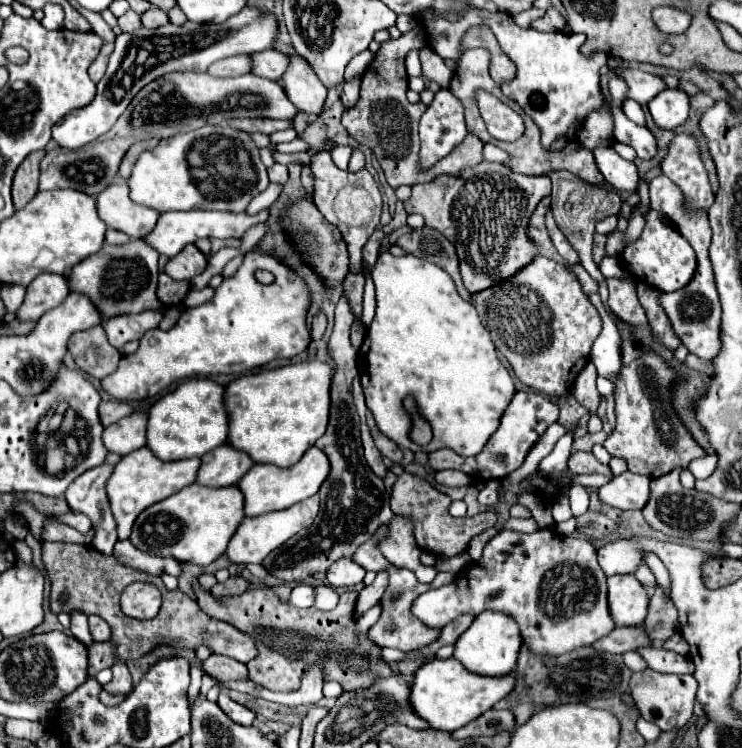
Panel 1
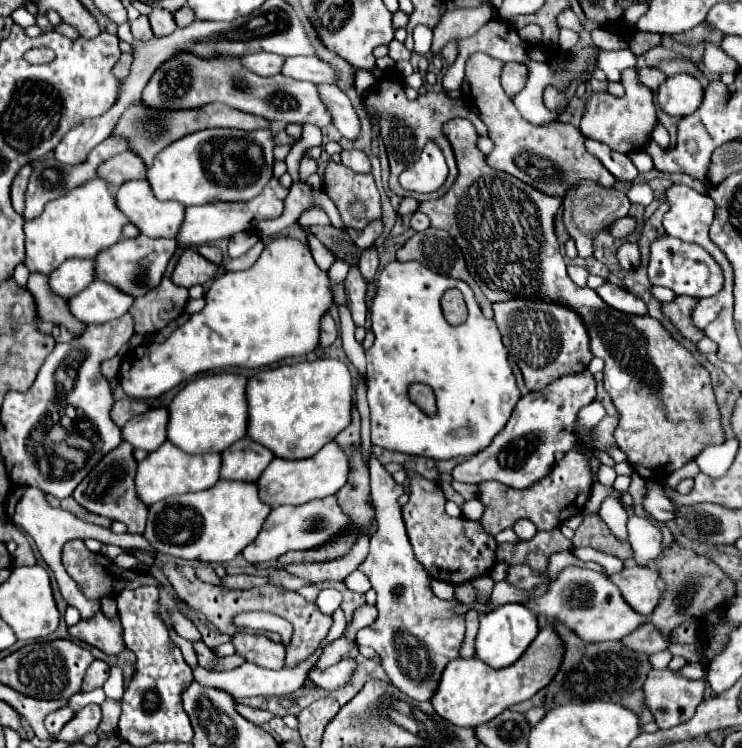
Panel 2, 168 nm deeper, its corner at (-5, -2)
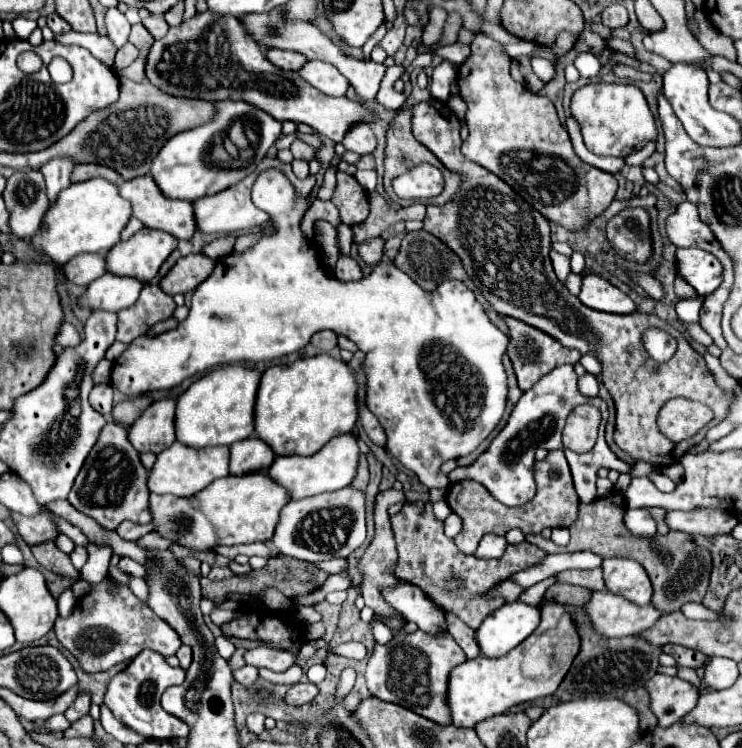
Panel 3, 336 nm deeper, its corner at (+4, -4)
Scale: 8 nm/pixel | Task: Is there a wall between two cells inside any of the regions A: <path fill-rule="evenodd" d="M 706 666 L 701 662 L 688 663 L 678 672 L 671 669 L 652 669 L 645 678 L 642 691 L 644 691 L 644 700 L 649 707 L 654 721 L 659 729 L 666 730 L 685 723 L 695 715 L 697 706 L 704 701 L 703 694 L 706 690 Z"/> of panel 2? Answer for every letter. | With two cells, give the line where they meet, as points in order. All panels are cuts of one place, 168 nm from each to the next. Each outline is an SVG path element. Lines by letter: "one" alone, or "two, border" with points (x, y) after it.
A: two, border (678, 672), (691, 678), (704, 679)

